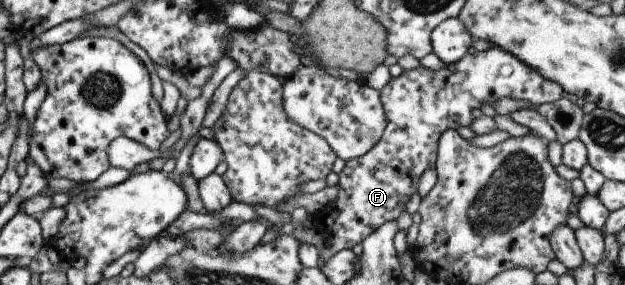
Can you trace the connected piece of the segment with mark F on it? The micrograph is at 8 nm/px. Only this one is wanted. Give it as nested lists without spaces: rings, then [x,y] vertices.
[[[497,46],[489,47],[485,51],[465,54],[459,61],[445,64],[439,70],[433,71],[417,66],[410,70],[403,70],[397,77],[389,78],[389,81],[378,91],[386,117],[385,129],[381,137],[362,156],[345,162],[335,185],[337,187],[335,199],[311,215],[310,227],[323,239],[322,247],[317,249],[320,263],[326,262],[342,249],[351,249],[353,245],[361,243],[383,223],[397,219],[399,213],[404,210],[407,199],[417,191],[417,182],[421,173],[429,167],[434,167],[440,135],[448,129],[470,127],[472,124],[469,117],[470,110],[481,107],[483,103],[494,107],[493,103],[505,96],[540,106],[557,101],[561,98],[561,92],[560,85],[546,80],[528,65]]]

